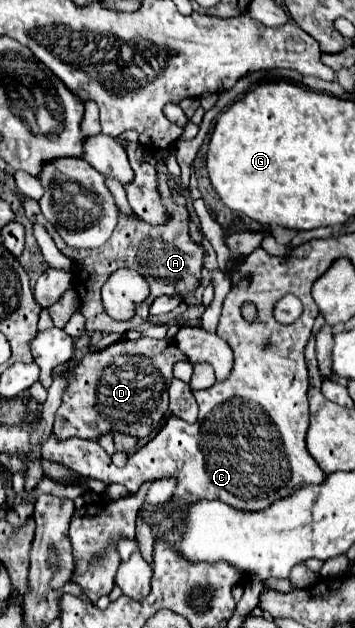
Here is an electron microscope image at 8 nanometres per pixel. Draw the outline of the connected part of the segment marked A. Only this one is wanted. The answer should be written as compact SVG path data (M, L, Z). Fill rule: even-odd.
M158 175L158 189L160 189L160 195L162 195L162 203L164 207L172 213L172 219L164 225L158 225L158 227L152 227L144 221L140 221L138 217L134 219L128 219L126 215L120 213L120 219L118 219L118 225L116 225L116 231L112 233L112 237L108 239L108 243L104 243L102 247L98 249L84 249L84 251L76 251L72 247L68 247L60 235L50 227L50 223L44 219L38 203L34 199L28 199L24 197L22 205L26 209L26 217L32 221L32 223L40 223L48 229L50 237L54 239L54 243L58 245L58 249L72 261L78 261L78 269L74 273L74 289L78 293L78 299L80 299L80 311L82 315L86 317L86 331L90 333L122 333L122 331L130 331L130 329L140 329L142 323L146 321L148 317L148 307L152 305L152 301L158 297L158 295L180 295L180 297L186 297L190 293L196 291L196 287L200 285L198 277L200 277L200 269L204 265L204 251L202 247L194 245L190 235L188 235L188 209L184 205L178 205L174 203L174 197L172 197L172 189L168 185L168 175ZM156 229L166 229L172 237L162 237L160 233L156 233ZM122 267L128 267L128 269L136 269L142 277L146 277L146 281L150 283L150 297L138 305L138 313L134 319L130 321L112 321L104 307L102 307L102 299L100 299L100 289L102 285L108 281L108 277L112 275L112 271L118 271Z

